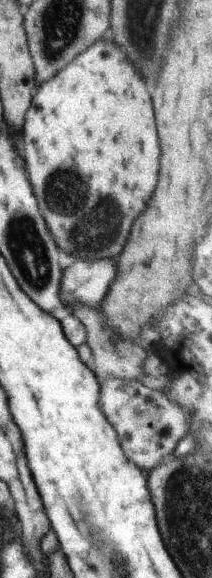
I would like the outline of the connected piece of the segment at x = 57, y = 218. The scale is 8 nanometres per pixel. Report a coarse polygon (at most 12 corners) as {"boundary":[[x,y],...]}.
{"boundary":[[99,40],[20,149],[59,250],[115,260],[159,174],[147,84]]}

